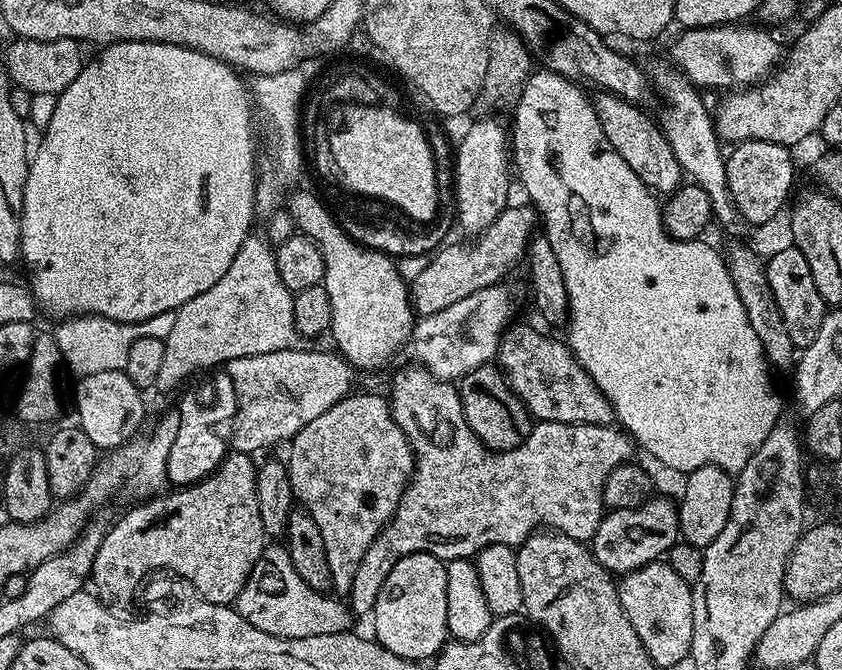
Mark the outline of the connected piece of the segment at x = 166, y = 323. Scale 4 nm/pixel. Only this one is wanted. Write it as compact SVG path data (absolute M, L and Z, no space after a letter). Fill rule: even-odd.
M167 312L143 320L141 324L123 324L101 316L73 316L61 319L57 323L60 325L54 328L54 335L63 367L67 371L69 368L76 378L102 374L102 370L123 370L130 354L130 346L134 346L136 339L139 336L149 336L164 341L174 327L175 317L175 312Z

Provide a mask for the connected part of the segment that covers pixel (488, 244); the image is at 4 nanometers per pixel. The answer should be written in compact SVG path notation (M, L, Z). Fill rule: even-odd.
M524 204L504 208L502 214L473 239L476 241L472 245L448 242L429 259L426 270L410 282L412 307L417 317L438 314L438 310L446 310L446 306L474 294L474 290L501 283L504 275L519 260L521 263L525 259L528 243L534 235L532 227L538 224L538 213L535 207Z

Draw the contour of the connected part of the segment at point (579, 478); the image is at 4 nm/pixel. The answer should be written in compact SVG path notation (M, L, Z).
M404 368L392 380L392 417L406 434L416 457L412 478L398 502L398 510L384 529L370 542L370 550L362 554L350 593L350 607L357 617L367 617L378 602L378 590L386 582L386 574L394 570L394 562L406 554L434 554L449 561L475 557L491 544L519 546L537 530L560 532L581 542L591 541L600 519L606 514L604 484L608 475L620 464L633 459L634 441L627 432L612 424L563 424L553 420L537 423L531 434L514 450L492 452L470 430L462 410L460 394L455 383L440 380L427 368Z

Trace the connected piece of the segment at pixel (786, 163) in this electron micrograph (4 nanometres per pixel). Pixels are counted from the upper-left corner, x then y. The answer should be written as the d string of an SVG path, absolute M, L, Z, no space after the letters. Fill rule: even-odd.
M742 140L733 148L736 149L727 153L724 162L730 198L734 198L734 206L738 206L745 225L768 224L779 214L780 207L787 202L792 192L796 168L788 153L791 151L785 145L761 140Z

